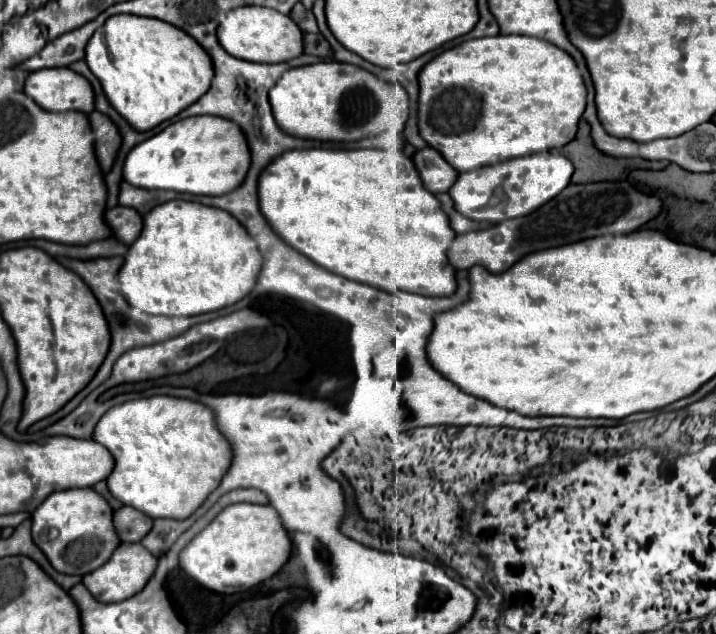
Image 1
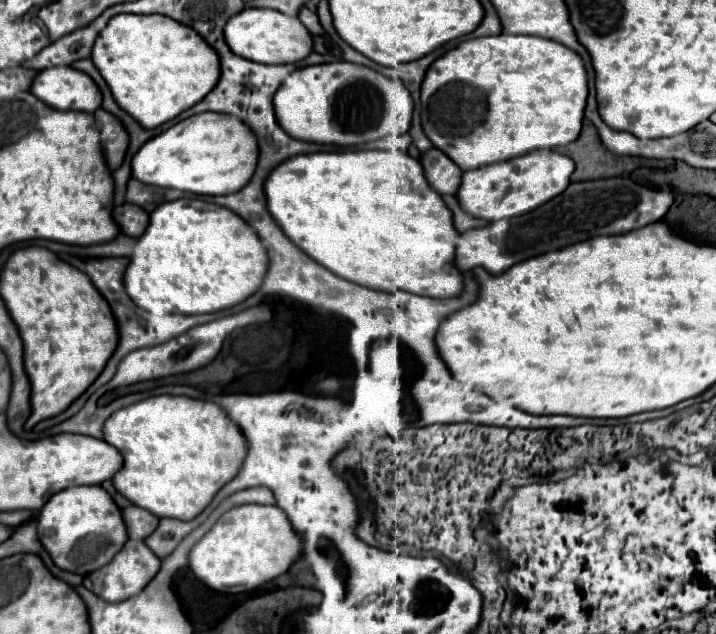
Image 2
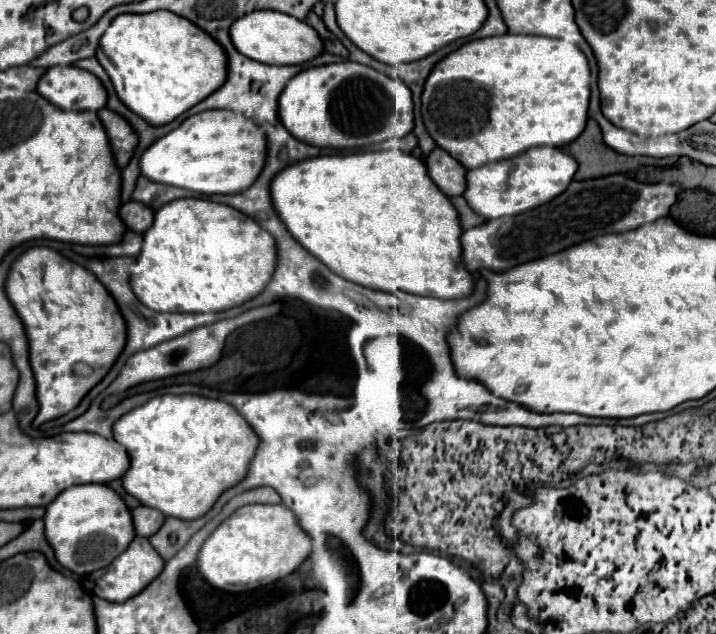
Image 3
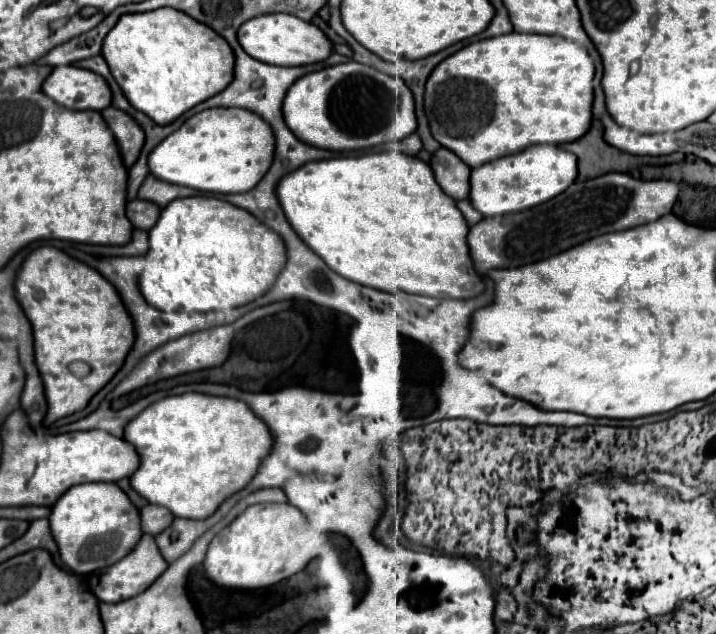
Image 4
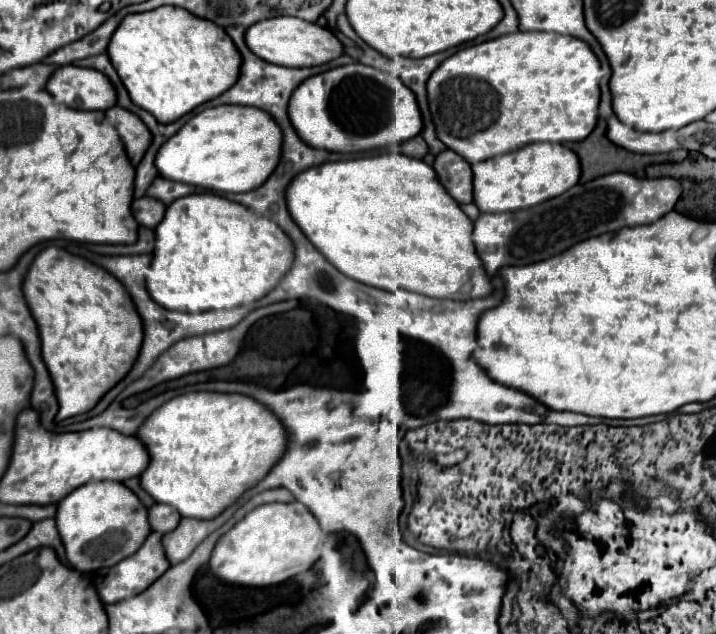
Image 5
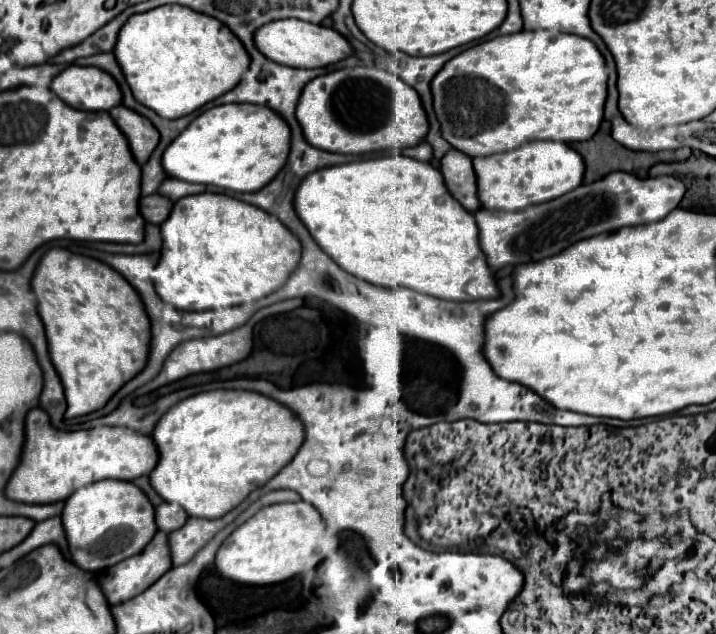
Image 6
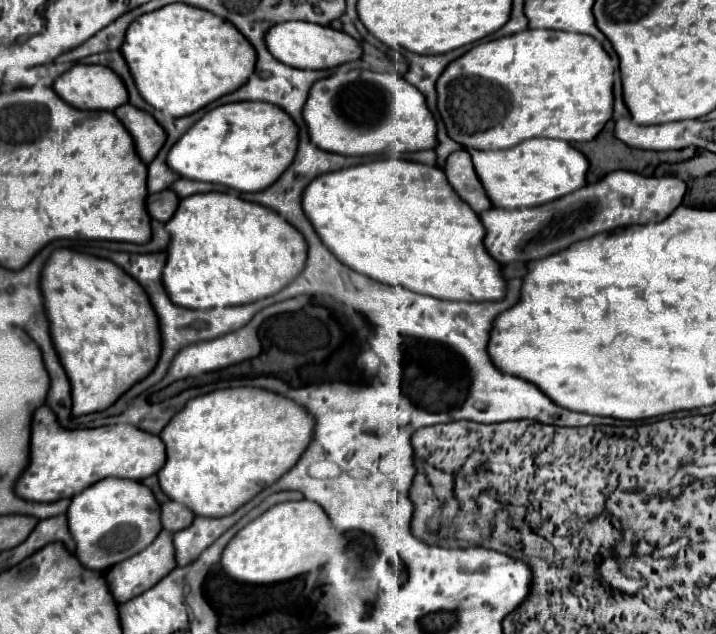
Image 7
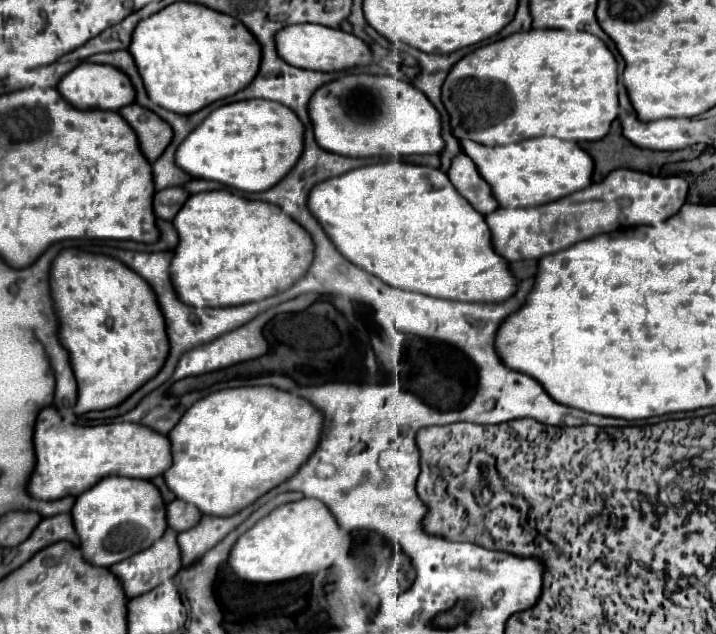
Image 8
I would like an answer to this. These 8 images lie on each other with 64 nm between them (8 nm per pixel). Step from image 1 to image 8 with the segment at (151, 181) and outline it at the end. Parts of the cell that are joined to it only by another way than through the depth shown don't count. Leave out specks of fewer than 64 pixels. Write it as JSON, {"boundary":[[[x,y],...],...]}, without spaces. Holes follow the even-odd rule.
{"boundary":[[[244,100],[212,110],[176,150],[176,164],[190,176],[214,180],[242,192],[264,192],[278,184],[302,152],[304,126],[290,108],[272,100]]]}

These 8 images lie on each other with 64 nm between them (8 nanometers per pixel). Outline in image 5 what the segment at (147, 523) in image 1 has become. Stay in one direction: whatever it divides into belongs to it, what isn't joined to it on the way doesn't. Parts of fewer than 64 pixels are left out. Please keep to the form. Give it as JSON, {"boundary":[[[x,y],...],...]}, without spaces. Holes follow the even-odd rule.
{"boundary":[[[154,504],[148,508],[148,524],[154,532],[166,534],[172,528],[176,528],[180,522],[180,514],[174,508],[168,508],[166,504]]]}

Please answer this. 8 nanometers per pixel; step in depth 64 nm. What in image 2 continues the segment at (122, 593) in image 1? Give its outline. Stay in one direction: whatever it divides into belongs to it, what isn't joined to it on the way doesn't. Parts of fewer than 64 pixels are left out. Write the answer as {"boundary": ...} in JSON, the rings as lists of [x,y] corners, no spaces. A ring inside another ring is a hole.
{"boundary":[[[128,540],[122,546],[122,550],[112,558],[110,564],[106,564],[100,570],[84,576],[84,586],[106,602],[122,602],[130,596],[136,596],[154,578],[158,568],[160,568],[160,558],[156,558],[154,552],[144,542]]]}

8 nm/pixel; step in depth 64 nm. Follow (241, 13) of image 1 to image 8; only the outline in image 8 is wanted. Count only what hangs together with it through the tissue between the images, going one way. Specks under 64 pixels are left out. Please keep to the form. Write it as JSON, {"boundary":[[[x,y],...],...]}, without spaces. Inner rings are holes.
{"boundary":[[[290,24],[284,26],[282,30],[276,32],[274,36],[274,44],[276,44],[276,52],[278,56],[296,66],[296,68],[304,68],[304,70],[322,70],[322,72],[338,72],[344,68],[352,68],[352,66],[364,66],[372,62],[372,54],[370,48],[356,38],[354,34],[342,32],[338,28],[328,28],[328,26],[320,26],[320,24]]]}

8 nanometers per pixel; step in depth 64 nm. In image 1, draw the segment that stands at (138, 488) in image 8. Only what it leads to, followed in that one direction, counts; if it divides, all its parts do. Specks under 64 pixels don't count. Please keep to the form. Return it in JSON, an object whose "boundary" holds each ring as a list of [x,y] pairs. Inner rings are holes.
{"boundary":[[[92,488],[52,492],[32,512],[32,540],[58,572],[78,576],[100,568],[118,546],[118,536],[112,528],[112,508]]]}

